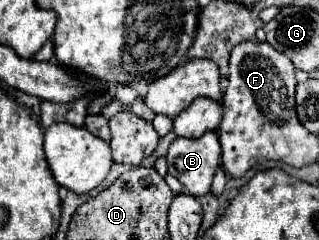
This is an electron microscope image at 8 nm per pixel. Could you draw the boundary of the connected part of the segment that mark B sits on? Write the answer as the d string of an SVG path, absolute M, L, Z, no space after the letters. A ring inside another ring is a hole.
M204 132L200 138L176 138L166 156L168 172L182 182L188 194L202 196L210 192L220 154L220 142L214 132Z

